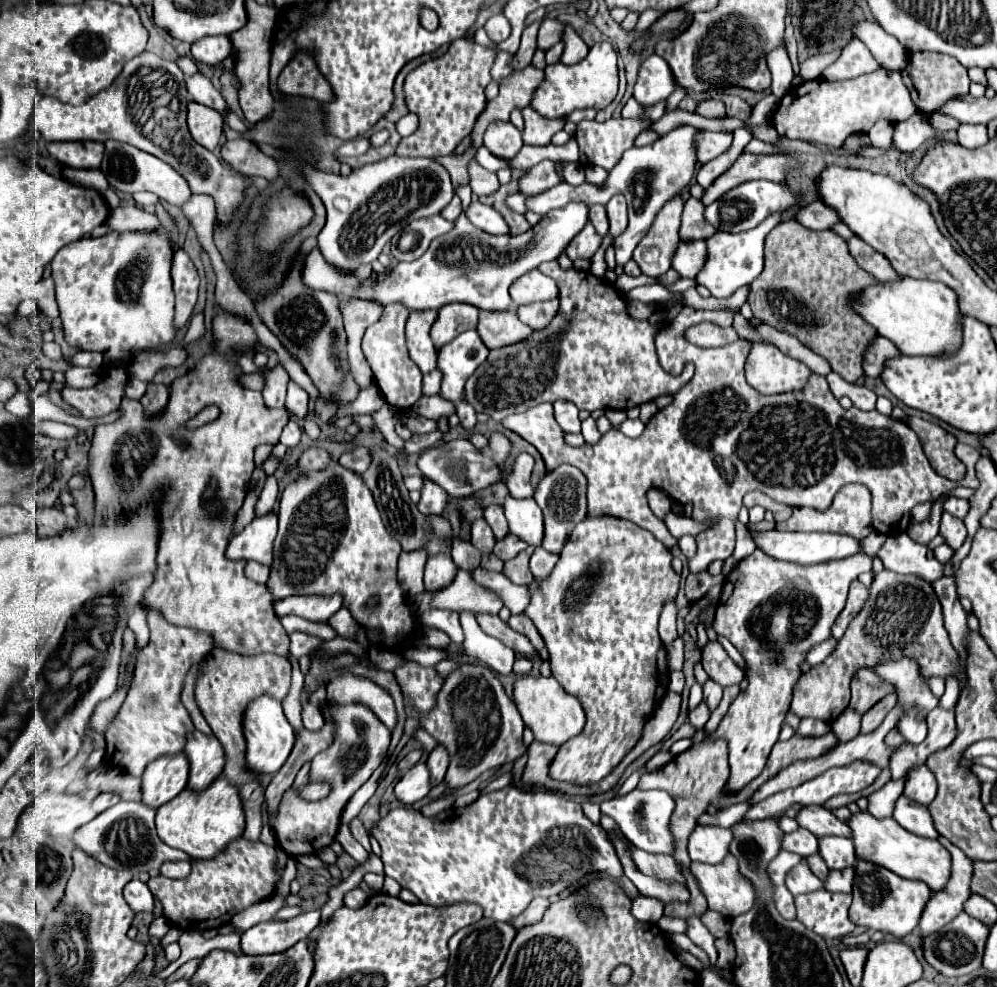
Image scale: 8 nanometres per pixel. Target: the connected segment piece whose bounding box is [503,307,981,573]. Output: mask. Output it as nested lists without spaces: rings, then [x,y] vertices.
[[[685,307],[681,309],[657,335],[655,349],[661,367],[671,375],[679,375],[687,361],[695,363],[695,387],[681,387],[673,403],[653,415],[643,435],[637,439],[625,437],[621,431],[607,431],[599,443],[571,447],[565,443],[565,431],[557,425],[551,403],[539,403],[525,413],[509,415],[503,419],[503,427],[521,435],[529,441],[543,457],[545,469],[553,471],[555,467],[569,463],[577,467],[587,479],[587,515],[611,515],[617,519],[633,521],[635,525],[651,531],[653,511],[647,505],[647,491],[651,487],[663,489],[677,503],[693,505],[693,519],[719,519],[711,529],[697,535],[697,555],[689,559],[691,573],[705,571],[711,561],[727,559],[735,547],[735,519],[741,509],[741,499],[749,491],[763,491],[777,503],[785,503],[789,507],[811,507],[823,511],[831,505],[835,493],[847,483],[867,485],[872,495],[872,527],[883,535],[899,535],[909,529],[911,509],[917,503],[925,503],[927,499],[935,501],[945,491],[953,487],[968,487],[977,490],[979,479],[976,477],[975,465],[981,457],[979,449],[966,444],[957,444],[956,456],[966,465],[965,477],[960,481],[949,481],[939,477],[929,465],[919,437],[915,431],[903,421],[885,417],[877,411],[859,411],[855,407],[843,409],[839,401],[833,397],[829,389],[803,389],[781,395],[761,395],[745,381],[745,361],[751,349],[747,339],[739,339],[731,345],[717,349],[699,349],[685,339],[685,331],[691,325],[711,321],[720,327],[730,327],[733,324],[733,314],[726,310],[703,310]]]

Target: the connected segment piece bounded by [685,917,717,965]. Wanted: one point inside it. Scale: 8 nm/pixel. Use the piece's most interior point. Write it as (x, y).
(696, 931)

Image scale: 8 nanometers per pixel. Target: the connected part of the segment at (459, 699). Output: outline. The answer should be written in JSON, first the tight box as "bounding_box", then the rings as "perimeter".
{"bounding_box":[421,665,527,789],"perimeter":[[[461,665],[461,669],[453,671],[439,691],[437,707],[423,717],[421,727],[449,753],[449,767],[443,781],[451,789],[471,783],[491,767],[513,763],[527,751],[521,741],[525,729],[521,715],[495,673],[487,667]]]}

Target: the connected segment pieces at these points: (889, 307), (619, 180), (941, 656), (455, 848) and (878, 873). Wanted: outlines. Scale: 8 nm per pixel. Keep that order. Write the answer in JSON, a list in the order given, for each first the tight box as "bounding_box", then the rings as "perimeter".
[{"bounding_box":[851,277,961,355],"perimeter":[[[901,277],[865,287],[851,301],[851,309],[861,315],[879,337],[887,337],[903,355],[941,355],[957,351],[961,345],[961,313],[957,295],[947,285],[927,279]]]},{"bounding_box":[527,125,697,265],"perimeter":[[[691,125],[685,127],[677,127],[673,131],[669,131],[667,135],[661,135],[655,143],[645,145],[645,147],[631,147],[623,153],[623,157],[619,159],[619,163],[609,171],[607,179],[603,185],[593,185],[593,183],[583,183],[579,187],[573,187],[569,183],[559,183],[557,187],[539,193],[535,197],[531,197],[527,201],[529,211],[541,213],[545,215],[551,209],[559,209],[565,207],[567,203],[573,201],[581,201],[581,203],[607,203],[615,193],[623,193],[629,205],[629,225],[623,231],[623,235],[613,239],[613,247],[615,247],[615,261],[617,265],[625,265],[631,259],[633,249],[637,247],[637,243],[645,237],[645,233],[649,231],[657,211],[679,191],[683,191],[683,187],[689,187],[691,179],[695,177],[697,171],[697,159],[695,159],[695,147],[693,147],[693,137],[695,137],[697,129]]]},{"bounding_box":[791,571,967,723],"perimeter":[[[881,571],[873,577],[867,603],[849,623],[833,655],[829,655],[821,665],[815,665],[809,673],[801,675],[793,691],[791,711],[799,719],[811,717],[833,723],[847,709],[849,683],[859,669],[871,669],[875,667],[875,663],[879,663],[879,659],[901,657],[915,659],[921,667],[919,673],[925,679],[947,679],[951,675],[959,675],[959,679],[963,679],[963,687],[967,685],[967,675],[959,663],[959,655],[955,655],[947,629],[943,627],[941,603],[933,587],[913,575]]]},{"bounding_box":[371,785,623,921],"perimeter":[[[513,785],[499,791],[481,795],[471,803],[469,813],[461,809],[445,811],[445,815],[427,819],[421,811],[411,807],[391,809],[387,817],[379,819],[371,833],[381,845],[381,861],[385,875],[393,877],[401,887],[413,891],[421,903],[441,907],[457,901],[477,903],[485,909],[485,917],[497,921],[511,921],[521,915],[535,897],[557,897],[573,881],[583,875],[607,875],[613,879],[623,877],[623,865],[615,847],[607,841],[605,829],[593,825],[579,803],[569,801],[553,791],[525,793]]]},{"bounding_box":[849,861,931,937],"perimeter":[[[857,861],[849,919],[855,925],[863,925],[873,931],[883,931],[895,937],[905,937],[911,931],[915,931],[929,897],[931,897],[931,889],[923,885],[921,881],[909,881],[873,863]]]}]

